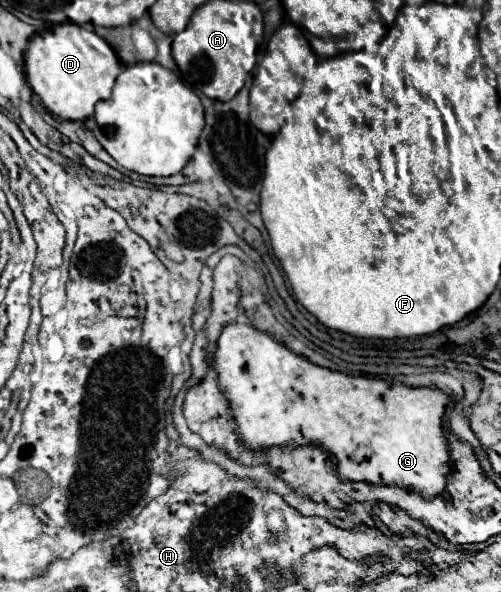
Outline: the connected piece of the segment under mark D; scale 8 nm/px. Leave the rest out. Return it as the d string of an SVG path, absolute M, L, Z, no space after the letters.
M69 21L49 25L33 35L24 54L24 67L27 81L41 97L43 105L55 117L71 121L85 121L87 117L93 117L95 103L111 97L113 83L123 69L113 49L99 35L90 28Z

